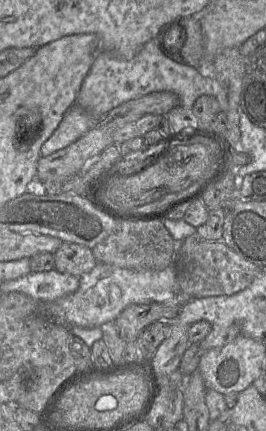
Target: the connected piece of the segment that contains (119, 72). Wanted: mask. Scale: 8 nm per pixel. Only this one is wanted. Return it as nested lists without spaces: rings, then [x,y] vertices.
[[[155,37],[131,60],[124,60],[116,53],[102,51],[86,75],[74,104],[94,117],[104,117],[115,107],[153,92],[175,93],[180,98],[181,107],[193,108],[200,96],[217,96],[220,85],[215,79],[201,75],[196,68],[168,58],[161,51]]]

